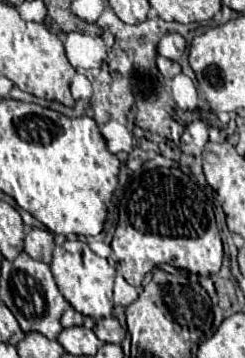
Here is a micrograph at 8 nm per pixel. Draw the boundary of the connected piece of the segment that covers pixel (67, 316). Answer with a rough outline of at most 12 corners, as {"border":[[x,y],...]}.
{"border":[[71,306],[61,318],[63,328],[83,324],[83,316]]}

